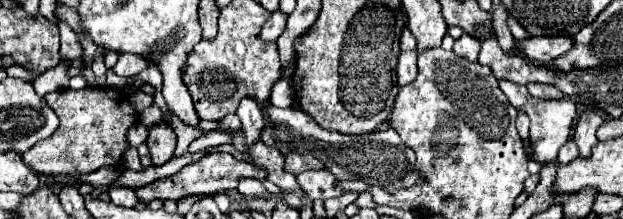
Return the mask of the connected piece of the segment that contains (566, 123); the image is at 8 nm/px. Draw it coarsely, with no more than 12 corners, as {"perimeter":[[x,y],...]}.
{"perimeter":[[498,80],[530,120],[528,158],[556,160],[576,104],[534,100],[526,86]]}

